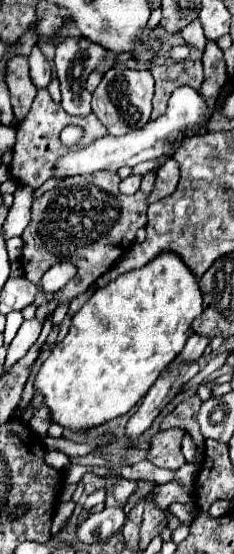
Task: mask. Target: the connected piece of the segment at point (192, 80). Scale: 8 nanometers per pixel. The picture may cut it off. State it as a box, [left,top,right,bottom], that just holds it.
[149,60,203,118]

